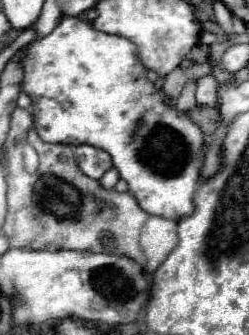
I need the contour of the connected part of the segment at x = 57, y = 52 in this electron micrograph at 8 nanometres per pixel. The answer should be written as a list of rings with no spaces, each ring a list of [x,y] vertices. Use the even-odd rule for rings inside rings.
[[[65,16],[49,36],[35,40],[29,46],[23,58],[23,68],[23,92],[33,100],[31,112],[35,130],[45,142],[73,146],[89,144],[101,148],[111,154],[113,166],[129,184],[129,192],[145,212],[169,220],[179,220],[183,214],[191,214],[191,198],[199,184],[199,168],[205,154],[203,130],[199,130],[185,112],[163,102],[163,92],[155,90],[147,80],[147,70],[137,58],[137,48],[127,38],[99,32],[83,18]],[[141,118],[145,124],[137,128]]]

